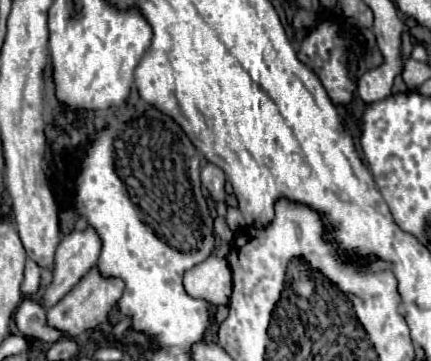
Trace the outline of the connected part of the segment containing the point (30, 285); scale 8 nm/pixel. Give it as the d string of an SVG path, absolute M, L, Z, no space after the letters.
M26 260L26 270L24 270L24 282L22 282L22 294L24 296L36 296L40 290L40 266L34 260Z

